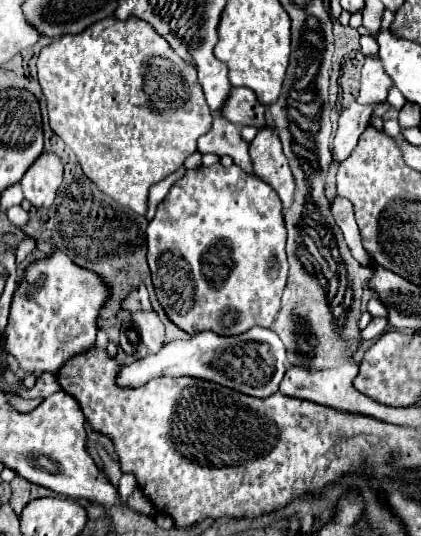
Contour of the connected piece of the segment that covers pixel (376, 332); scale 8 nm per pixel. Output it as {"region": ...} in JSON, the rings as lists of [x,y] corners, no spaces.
{"region":[[[372,319],[370,323],[368,323],[368,327],[366,329],[362,329],[362,341],[372,341],[372,339],[376,339],[376,337],[380,337],[382,333],[384,333],[384,329],[386,329],[386,319]]]}

